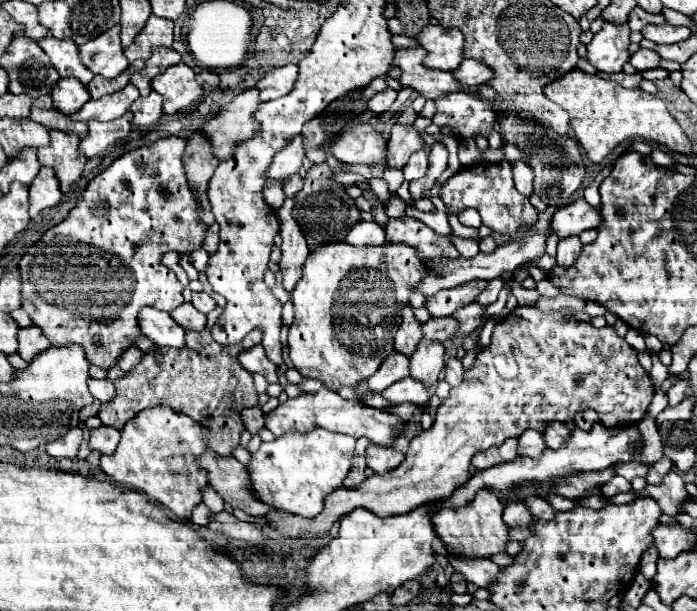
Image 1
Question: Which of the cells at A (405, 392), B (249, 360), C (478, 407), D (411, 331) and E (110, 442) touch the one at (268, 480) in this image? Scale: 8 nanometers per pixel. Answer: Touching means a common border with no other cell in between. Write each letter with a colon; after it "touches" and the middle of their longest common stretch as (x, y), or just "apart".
A: apart
B: apart
C: touches (316, 515)
D: apart
E: apart

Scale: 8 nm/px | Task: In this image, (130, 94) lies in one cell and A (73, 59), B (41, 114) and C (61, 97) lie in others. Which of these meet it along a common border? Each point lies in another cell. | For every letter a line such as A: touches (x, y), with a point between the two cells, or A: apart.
A: apart
B: touches (78, 120)
C: touches (80, 107)

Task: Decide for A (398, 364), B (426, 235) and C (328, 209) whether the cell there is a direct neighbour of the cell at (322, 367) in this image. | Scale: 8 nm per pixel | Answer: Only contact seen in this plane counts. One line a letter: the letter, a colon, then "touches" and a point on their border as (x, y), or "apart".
A: touches (379, 366)
B: touches (407, 245)
C: touches (326, 243)

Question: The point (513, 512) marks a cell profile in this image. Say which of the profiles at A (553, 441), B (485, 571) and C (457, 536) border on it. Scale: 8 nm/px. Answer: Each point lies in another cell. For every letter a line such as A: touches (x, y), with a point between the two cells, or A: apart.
A: apart
B: apart
C: touches (503, 518)

